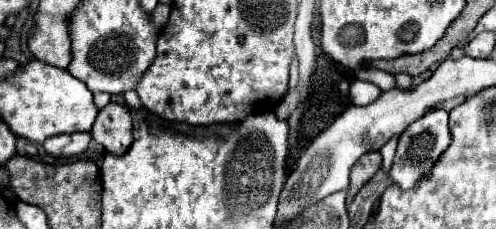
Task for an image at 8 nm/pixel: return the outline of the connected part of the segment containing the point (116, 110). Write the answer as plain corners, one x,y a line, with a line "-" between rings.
110,102
98,112
90,134
108,152
124,154
134,140
130,108
118,102

